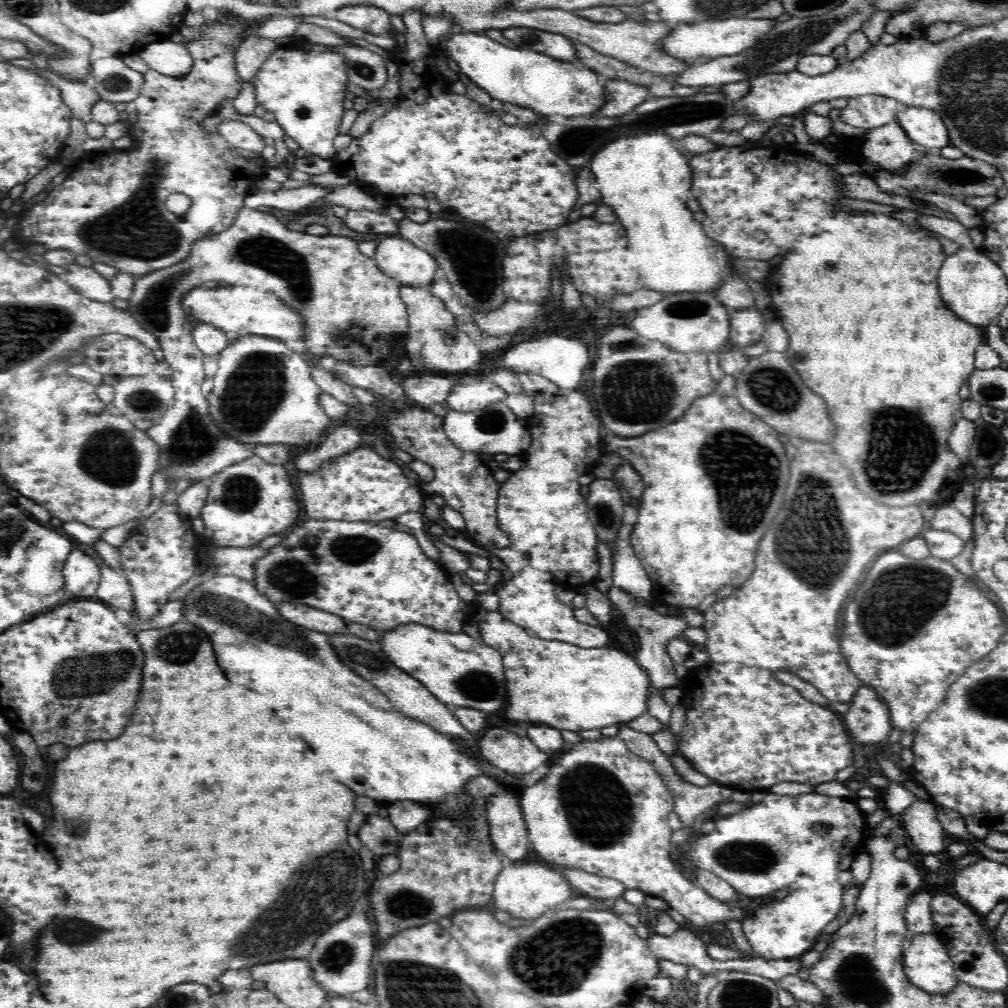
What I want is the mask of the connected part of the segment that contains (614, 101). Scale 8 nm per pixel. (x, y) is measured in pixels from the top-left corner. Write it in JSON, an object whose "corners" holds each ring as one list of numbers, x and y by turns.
{"corners":[[626,79,605,81,608,102,602,110,598,110,601,116,618,116,629,113,638,105,651,100,650,90,646,86,638,86,637,83,628,82]]}

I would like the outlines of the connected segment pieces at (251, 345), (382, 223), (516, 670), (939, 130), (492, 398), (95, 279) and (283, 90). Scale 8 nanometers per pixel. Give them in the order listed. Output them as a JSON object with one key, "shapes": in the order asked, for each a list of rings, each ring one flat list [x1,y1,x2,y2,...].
{"shapes":[[[252,333,240,335,217,355,217,360,218,369,213,376,213,389,206,395,206,399,210,403,210,415,226,435,248,444,306,446,318,442,320,436,325,436,333,428,334,420,318,408,320,386,311,377,312,362,304,354,292,350,287,342]],[[396,205,389,207,386,215,370,210,349,210,343,221,348,228,356,232,394,235,398,232,398,222,404,218,402,208]],[[483,608,474,614,480,627,480,640,498,650,504,664,504,674,508,680,508,720,536,720,534,724,550,724,554,728,566,730,594,730,610,724,627,723,648,713,648,701,652,681,644,668,639,666,635,656,609,646,598,649,582,649,560,641,543,641,527,634,520,626,506,620,498,611]],[[906,105,904,110,898,111,898,118,895,120,911,141,931,151,950,145,947,126,933,110]],[[476,375,463,378,464,381,456,386,445,400,455,412,480,411,492,402,504,401,507,396,505,390,486,377]],[[72,262,65,268,63,280,83,296,101,303,111,303,115,299,110,292,111,282,96,272,93,266,84,267]],[[328,44,328,46,314,46,312,50,276,49,249,82,256,86,256,104,262,104,268,112,276,116,276,120,287,136,300,144,300,150,308,151,321,159,331,160,336,155,332,140,339,133,338,126,344,112,342,100,344,100,348,77,344,56,338,54,334,46]]]}

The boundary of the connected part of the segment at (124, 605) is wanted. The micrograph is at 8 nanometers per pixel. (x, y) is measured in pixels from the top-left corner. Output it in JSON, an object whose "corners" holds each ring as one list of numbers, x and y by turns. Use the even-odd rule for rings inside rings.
{"corners":[[102,562,101,579,95,595,112,608,126,610,130,616,136,613,133,590,123,569,112,568]]}

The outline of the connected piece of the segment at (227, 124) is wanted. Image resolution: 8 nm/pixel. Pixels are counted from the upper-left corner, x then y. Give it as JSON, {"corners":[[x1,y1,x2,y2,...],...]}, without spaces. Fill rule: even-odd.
{"corners":[[224,119,218,126,220,126,218,131,221,137,226,139,226,142,238,146,238,149,242,149,250,155,260,156,265,148,263,137,244,122]]}

